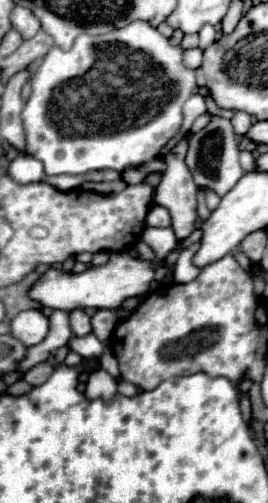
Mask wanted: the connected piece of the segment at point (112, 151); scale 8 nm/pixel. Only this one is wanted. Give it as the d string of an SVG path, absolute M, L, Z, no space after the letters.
M131 22L121 30L111 30L101 36L81 34L69 50L53 46L31 78L33 92L21 114L29 142L25 152L41 160L49 176L85 174L103 168L125 170L155 158L179 134L183 120L181 108L199 90L195 70L183 64L183 52L179 44L171 44L149 22Z

